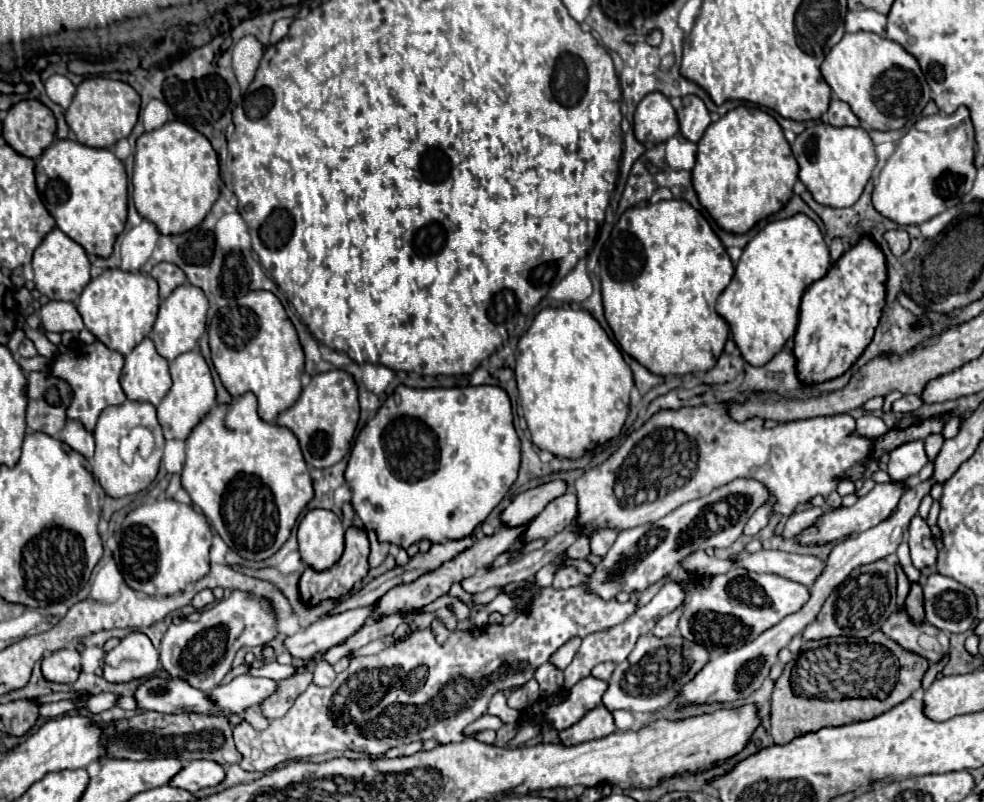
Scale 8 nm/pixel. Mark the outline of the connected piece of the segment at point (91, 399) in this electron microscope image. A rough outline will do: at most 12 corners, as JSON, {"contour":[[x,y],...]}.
{"contour":[[74,343],[52,361],[72,387],[68,419],[90,433],[108,405],[126,401],[124,357]]}

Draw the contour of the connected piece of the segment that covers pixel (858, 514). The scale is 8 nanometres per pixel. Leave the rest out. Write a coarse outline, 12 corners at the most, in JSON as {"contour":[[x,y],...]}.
{"contour":[[878,483],[852,507],[822,513],[798,535],[828,545],[888,519],[904,489]]}

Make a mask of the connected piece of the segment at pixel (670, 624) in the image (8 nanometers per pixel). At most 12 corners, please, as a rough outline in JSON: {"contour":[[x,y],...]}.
{"contour":[[682,607],[656,623],[654,637],[670,637],[678,629]]}

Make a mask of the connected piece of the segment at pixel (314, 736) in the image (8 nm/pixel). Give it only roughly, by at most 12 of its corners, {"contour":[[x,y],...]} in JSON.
{"contour":[[584,587],[414,631],[234,743],[244,771],[460,741],[492,695],[636,611]]}

